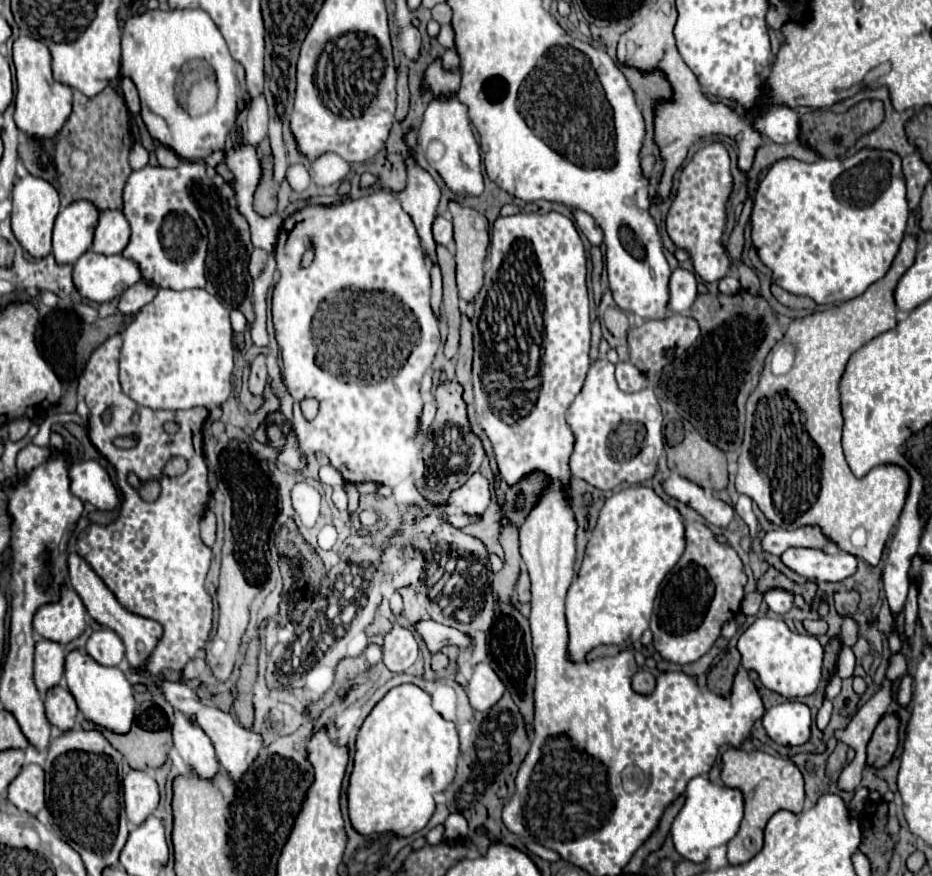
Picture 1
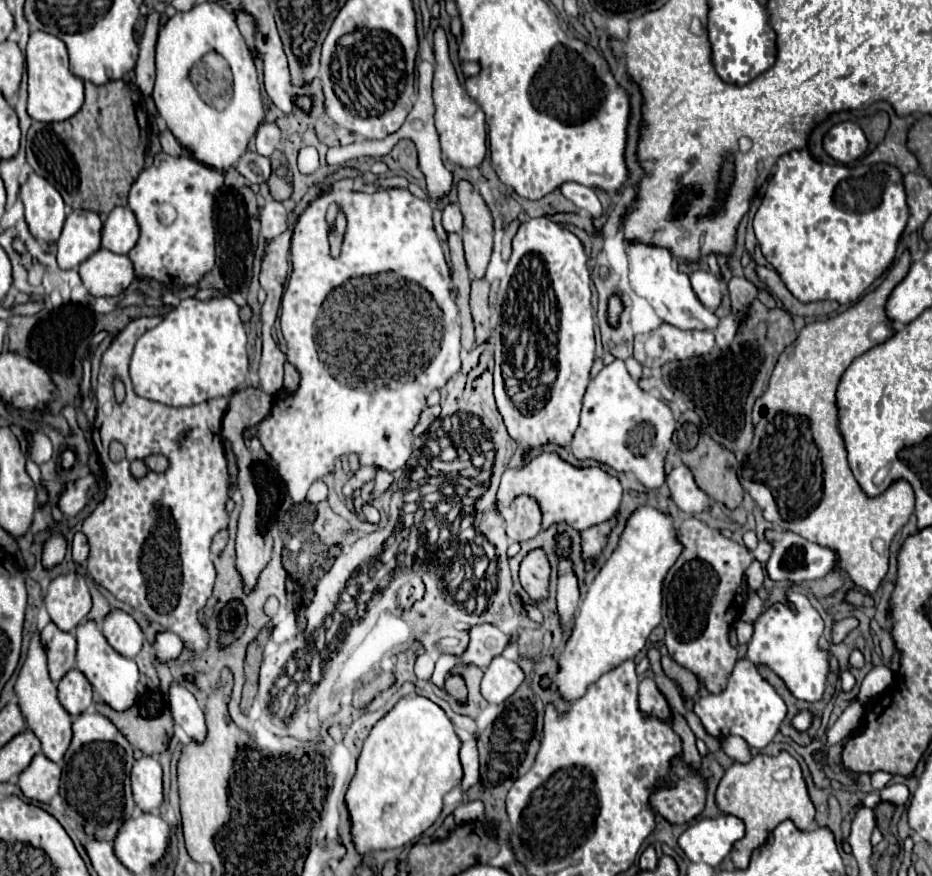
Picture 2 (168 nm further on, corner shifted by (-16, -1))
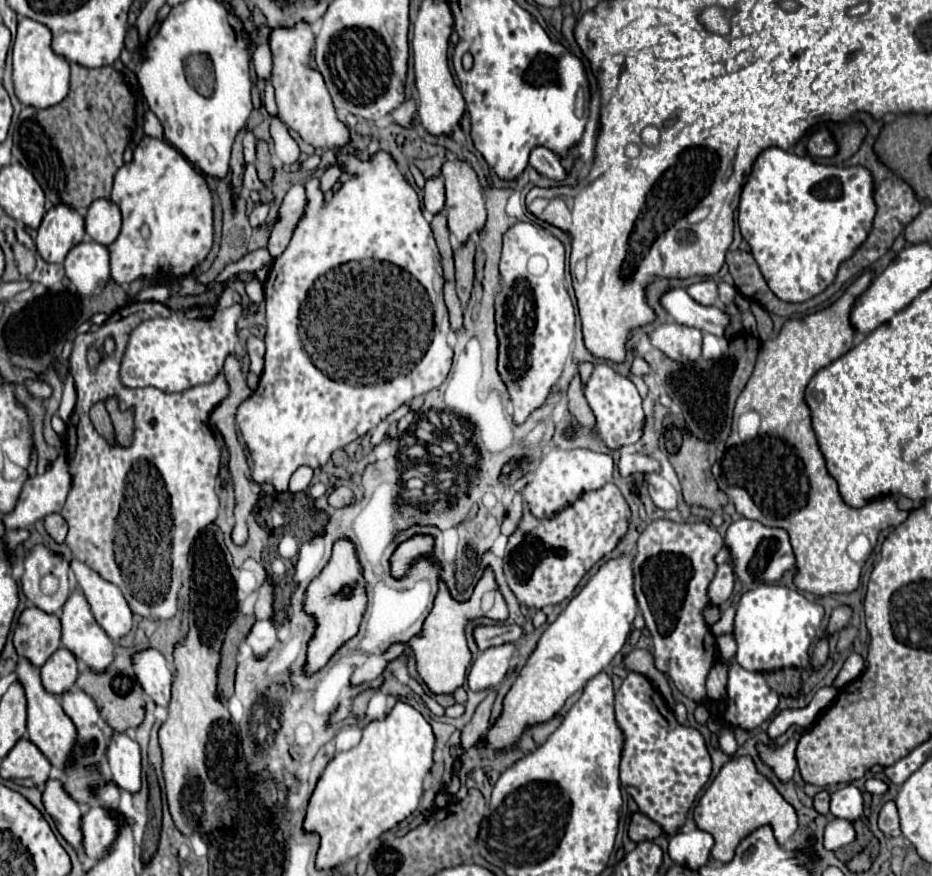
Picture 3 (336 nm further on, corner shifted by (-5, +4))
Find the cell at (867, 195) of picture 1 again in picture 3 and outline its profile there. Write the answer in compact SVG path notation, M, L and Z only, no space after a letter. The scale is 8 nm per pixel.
M767 148L755 160L753 172L743 186L739 202L739 228L773 294L785 302L805 302L823 292L835 280L839 264L849 258L861 242L865 242L875 210L873 178L867 168L827 166L781 148Z

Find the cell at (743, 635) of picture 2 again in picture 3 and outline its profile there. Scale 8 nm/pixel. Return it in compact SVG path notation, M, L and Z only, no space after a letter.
M731 634L717 638L717 652L719 652L721 658L731 660L735 656L735 650L737 650L737 644L735 644L735 638Z

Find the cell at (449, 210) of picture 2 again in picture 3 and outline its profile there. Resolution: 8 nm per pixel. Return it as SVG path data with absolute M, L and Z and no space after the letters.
M441 176L427 178L425 188L423 188L423 204L431 214L437 214L445 206L445 186Z

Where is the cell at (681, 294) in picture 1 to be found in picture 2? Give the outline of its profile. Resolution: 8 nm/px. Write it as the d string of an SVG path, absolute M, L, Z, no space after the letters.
M710 271L690 273L690 283L696 297L706 309L714 311L720 305L720 281Z

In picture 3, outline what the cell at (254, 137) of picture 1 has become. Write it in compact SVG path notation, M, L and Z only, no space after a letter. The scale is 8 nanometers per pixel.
M247 132L247 134L245 134L245 138L243 138L243 154L245 154L245 164L251 164L251 162L255 160L255 144L257 144L255 136L253 136L251 132Z

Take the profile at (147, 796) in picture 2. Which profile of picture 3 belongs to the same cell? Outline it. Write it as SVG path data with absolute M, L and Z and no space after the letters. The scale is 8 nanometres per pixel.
M115 732L107 746L107 760L111 780L127 790L137 792L141 788L141 752L139 744L125 732Z

